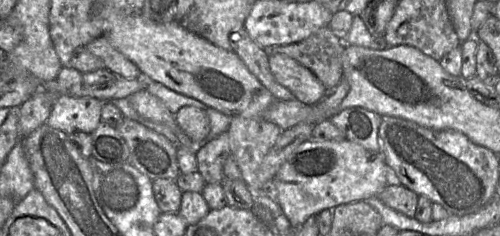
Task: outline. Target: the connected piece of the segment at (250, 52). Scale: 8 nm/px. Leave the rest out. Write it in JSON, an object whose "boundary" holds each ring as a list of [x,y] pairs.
{"boundary":[[[245,27],[230,35],[232,51],[244,62],[249,71],[271,92],[277,101],[292,101],[294,95],[280,85],[269,66],[269,51],[261,48],[249,36]]]}

